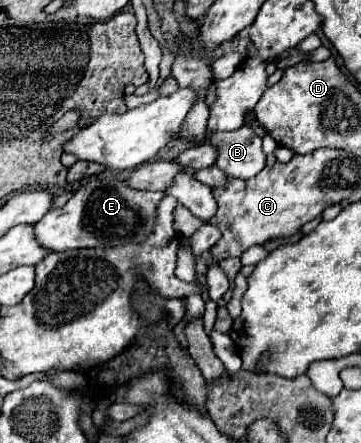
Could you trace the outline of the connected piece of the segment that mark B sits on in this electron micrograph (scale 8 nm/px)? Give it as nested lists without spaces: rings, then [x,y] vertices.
[[[249,126],[233,132],[211,132],[205,142],[217,148],[215,166],[231,178],[251,178],[265,168],[261,138]]]

